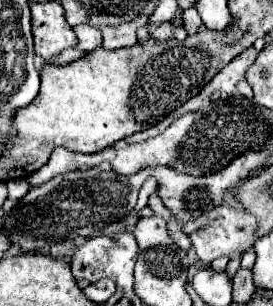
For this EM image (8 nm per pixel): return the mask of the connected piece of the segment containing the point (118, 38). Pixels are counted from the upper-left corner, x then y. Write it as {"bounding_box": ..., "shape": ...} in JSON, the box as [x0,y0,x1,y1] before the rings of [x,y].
{"bounding_box":[103,16,149,48],"shape":[[[139,16],[133,22],[123,22],[115,28],[111,26],[103,26],[103,46],[105,48],[123,48],[123,46],[133,46],[137,42],[137,34],[135,30],[139,26],[145,26],[149,20],[149,16]]]}

